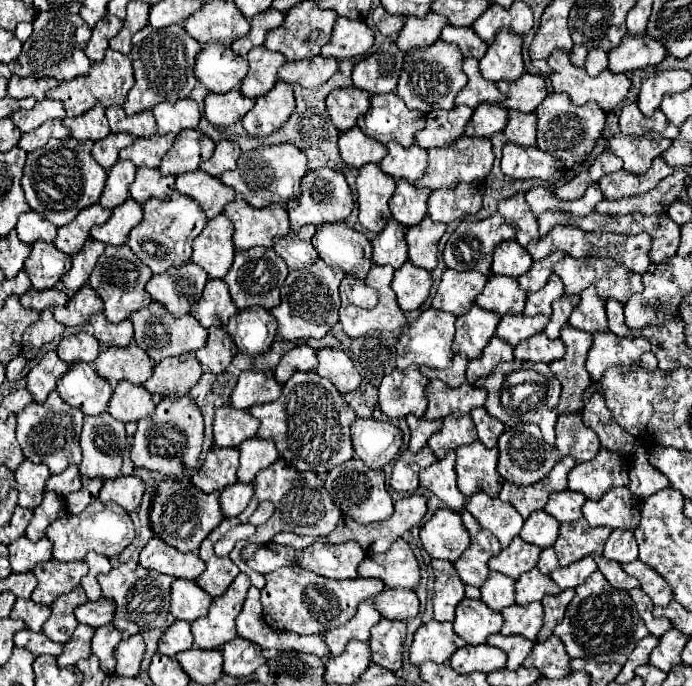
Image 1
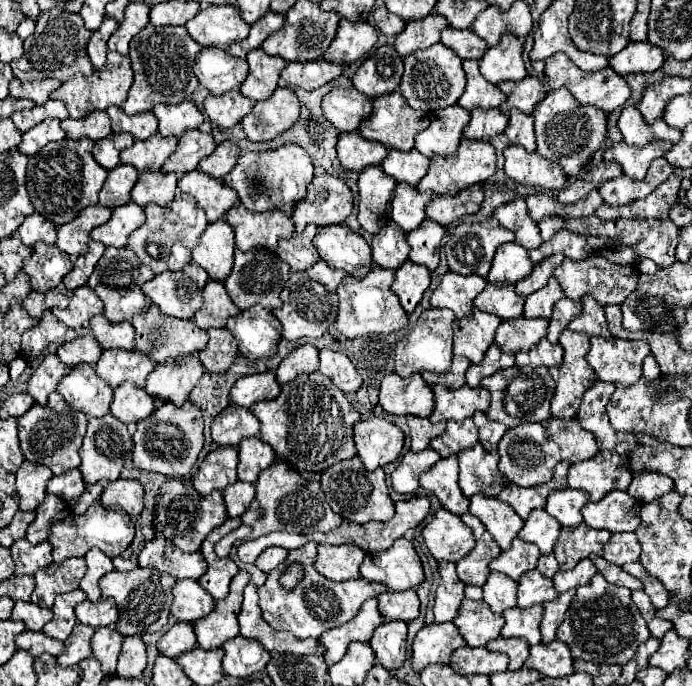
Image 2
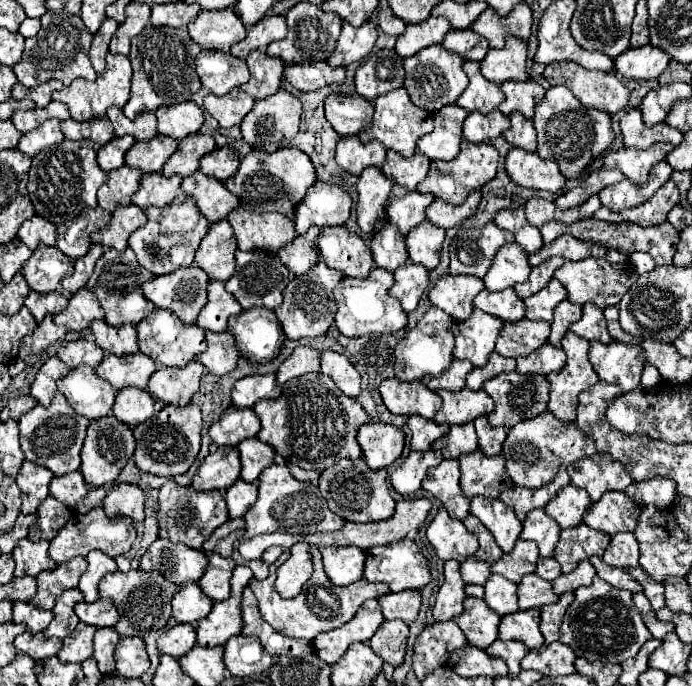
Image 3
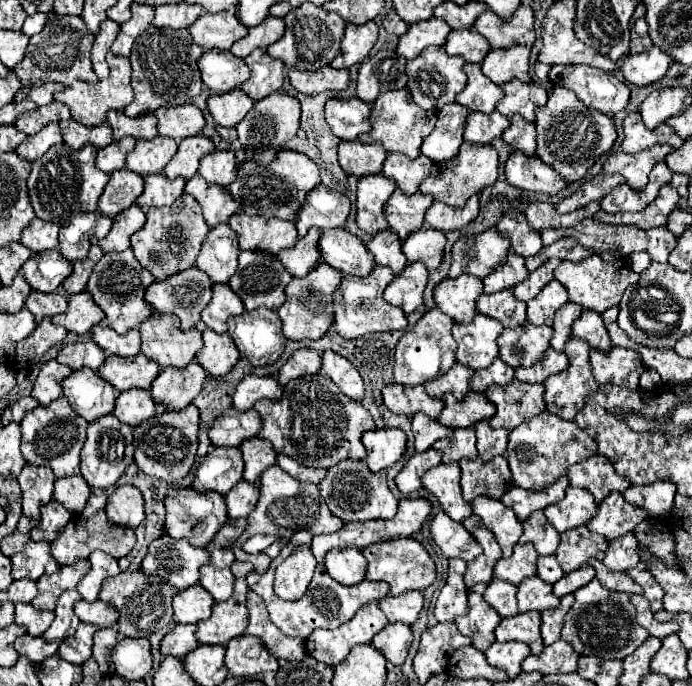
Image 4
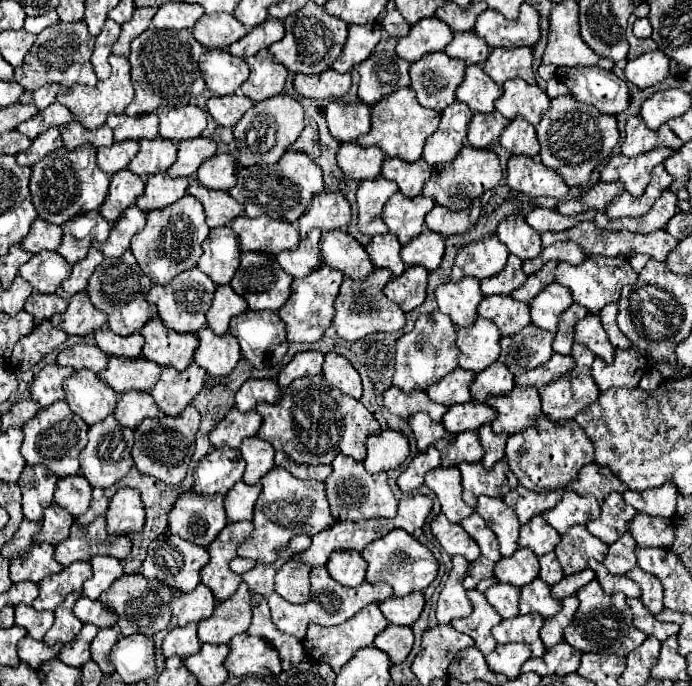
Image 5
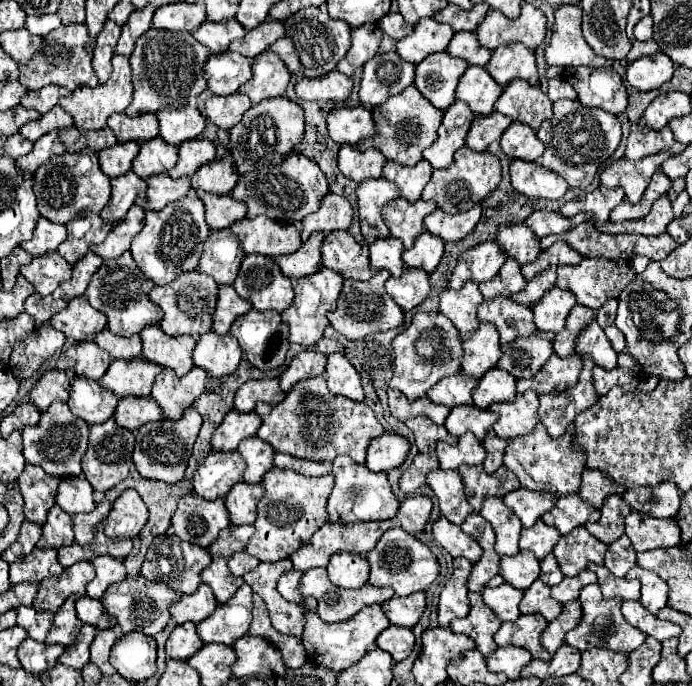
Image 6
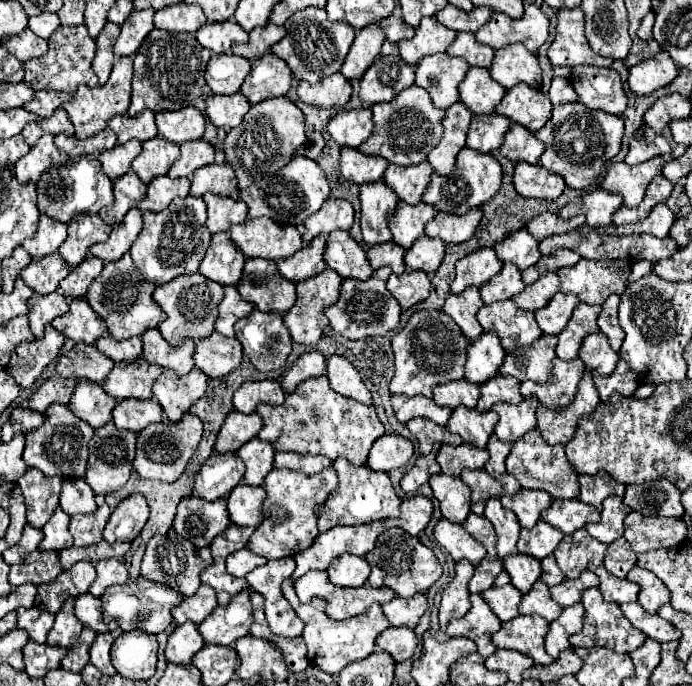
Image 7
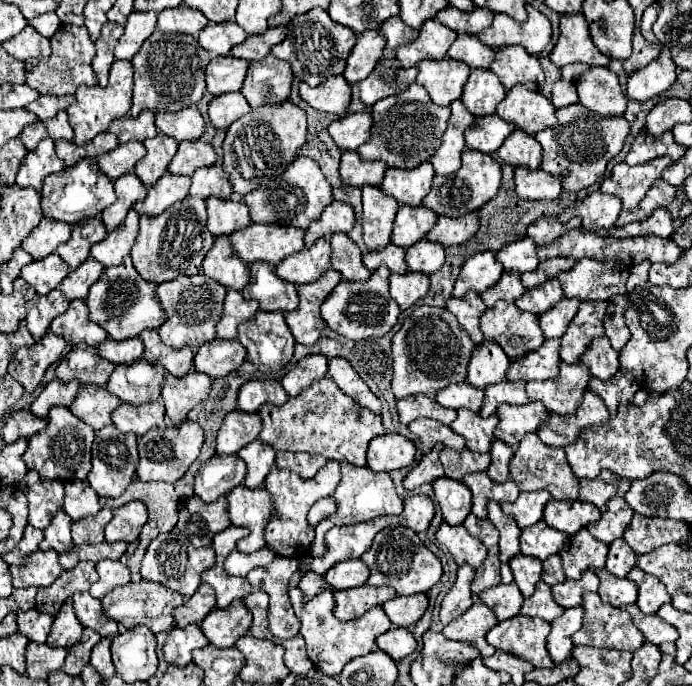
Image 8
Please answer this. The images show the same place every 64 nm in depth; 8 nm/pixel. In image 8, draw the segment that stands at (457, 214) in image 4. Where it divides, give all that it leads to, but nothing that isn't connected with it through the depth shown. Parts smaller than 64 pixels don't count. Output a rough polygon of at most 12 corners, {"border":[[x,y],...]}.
{"border":[[478,212],[440,216],[428,240],[460,246],[478,230]]}

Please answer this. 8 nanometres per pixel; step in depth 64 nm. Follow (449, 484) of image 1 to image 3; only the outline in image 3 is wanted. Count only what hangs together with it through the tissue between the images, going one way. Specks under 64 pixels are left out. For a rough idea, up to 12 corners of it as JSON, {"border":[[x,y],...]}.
{"border":[[456,460],[430,468],[422,488],[448,514],[464,520],[470,502],[460,488]]}

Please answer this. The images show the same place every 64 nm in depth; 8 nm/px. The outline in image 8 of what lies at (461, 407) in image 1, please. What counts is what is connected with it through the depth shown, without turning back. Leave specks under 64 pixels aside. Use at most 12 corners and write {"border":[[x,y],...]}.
{"border":[[460,408],[450,428],[470,452],[490,452],[498,416]]}

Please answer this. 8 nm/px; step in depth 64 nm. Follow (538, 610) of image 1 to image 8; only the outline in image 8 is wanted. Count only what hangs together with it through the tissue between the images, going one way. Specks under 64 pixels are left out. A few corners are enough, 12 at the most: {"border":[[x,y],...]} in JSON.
{"border":[[518,614],[490,628],[494,648],[554,668],[550,624]]}

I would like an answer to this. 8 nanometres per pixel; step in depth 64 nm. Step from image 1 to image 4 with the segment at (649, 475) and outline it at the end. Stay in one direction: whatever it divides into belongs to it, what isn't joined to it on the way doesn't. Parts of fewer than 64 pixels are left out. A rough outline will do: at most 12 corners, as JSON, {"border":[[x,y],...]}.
{"border":[[668,480],[628,488],[624,498],[652,518],[670,514],[676,484]]}

